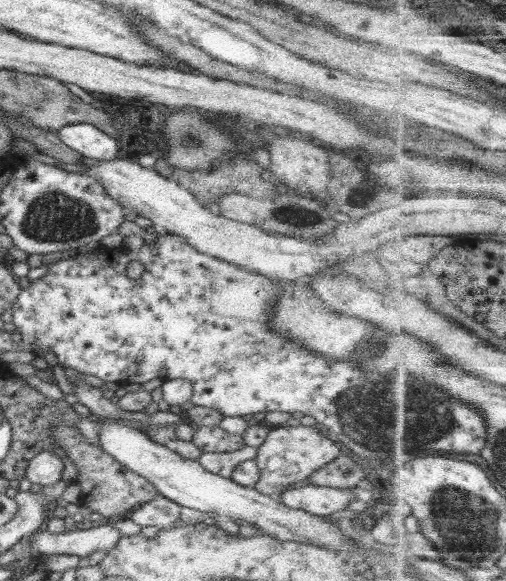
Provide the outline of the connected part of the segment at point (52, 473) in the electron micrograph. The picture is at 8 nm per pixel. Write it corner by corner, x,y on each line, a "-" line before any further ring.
41,451
27,466
26,478
32,484
51,487
62,479
63,461
53,451

